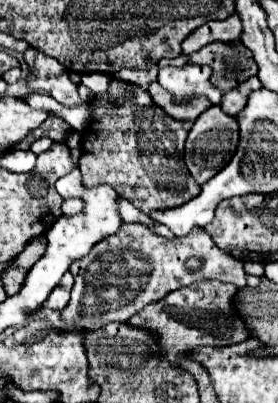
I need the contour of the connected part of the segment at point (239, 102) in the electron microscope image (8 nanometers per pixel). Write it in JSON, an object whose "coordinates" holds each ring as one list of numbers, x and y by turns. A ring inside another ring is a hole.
{"coordinates":[[252,77,250,81,242,83,242,87,232,89,230,93,224,93,222,103,220,103,222,111,226,111,226,113,230,113,230,115,238,115,238,113,246,107,248,95,250,95,254,89,260,89,260,87,262,87,262,83,260,83,256,77]]}

